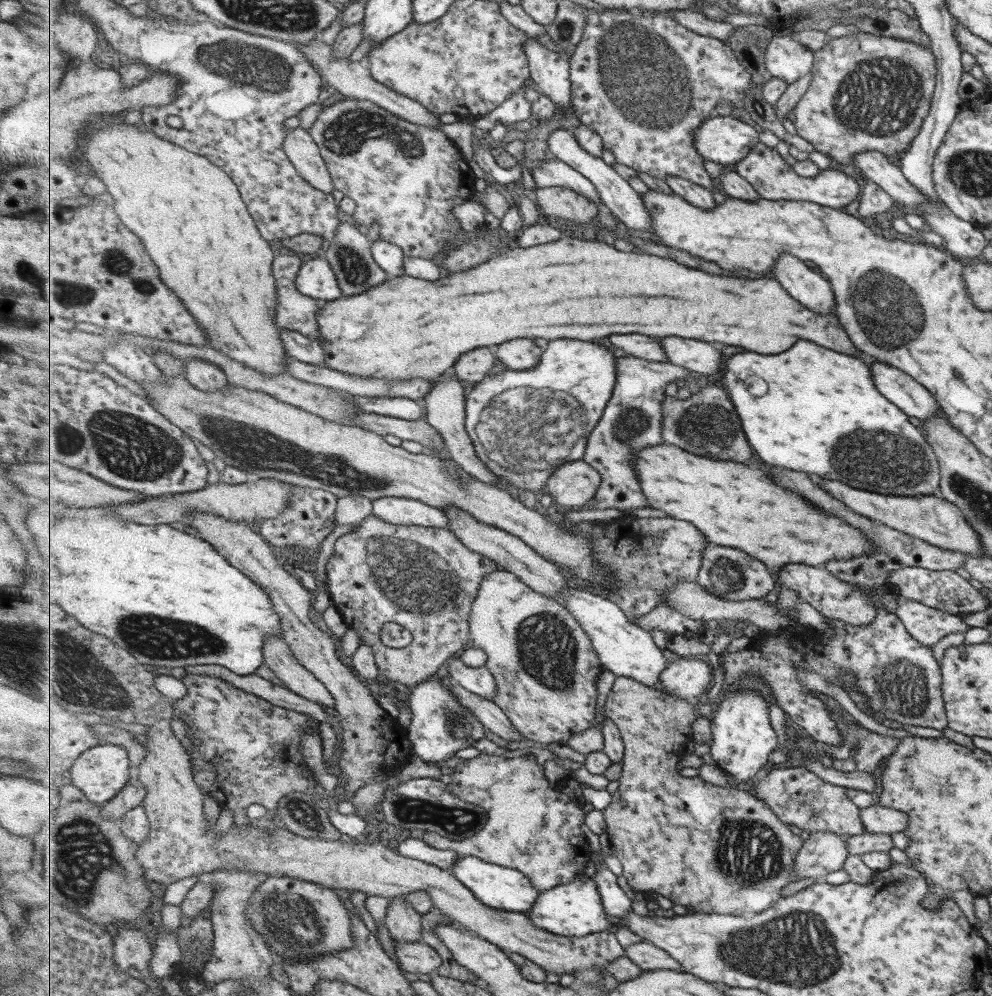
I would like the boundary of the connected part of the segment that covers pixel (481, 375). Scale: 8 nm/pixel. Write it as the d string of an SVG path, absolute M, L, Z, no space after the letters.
M481 347L461 356L452 373L460 380L478 384L492 372L494 366L495 355L492 354L492 349Z

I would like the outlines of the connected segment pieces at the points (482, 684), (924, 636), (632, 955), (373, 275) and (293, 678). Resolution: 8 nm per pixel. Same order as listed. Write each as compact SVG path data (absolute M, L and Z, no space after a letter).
M457 655L450 661L449 673L457 683L467 688L467 690L492 701L496 697L498 680L486 666L477 668L467 666L461 656Z
M896 596L895 602L894 615L907 634L923 646L931 647L945 635L965 633L969 629L957 615L937 611L903 596Z
M642 941L627 947L627 957L639 965L643 971L685 972L683 965L670 953L648 941Z
M347 222L339 223L337 235L333 240L329 240L329 244L325 248L325 256L337 275L339 286L344 295L361 294L391 278L388 272L383 270L373 258L371 248L373 248L372 241L365 234L361 234L359 228L355 228Z
M278 636L266 638L264 644L266 666L283 682L283 686L309 700L335 709L336 698L290 649L290 644Z

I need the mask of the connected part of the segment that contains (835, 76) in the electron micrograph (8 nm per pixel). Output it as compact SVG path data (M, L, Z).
M857 32L855 35L847 35L828 40L823 49L815 50L813 55L813 64L810 68L812 77L807 87L807 92L803 95L798 106L794 110L796 121L794 122L797 132L807 139L813 145L814 150L829 156L834 166L854 172L853 158L857 154L867 151L879 151L889 160L896 159L900 154L907 150L912 138L918 133L923 118L927 116L930 108L933 89L935 88L934 56L929 48L921 47L913 43L886 38L883 36L873 36L867 33Z

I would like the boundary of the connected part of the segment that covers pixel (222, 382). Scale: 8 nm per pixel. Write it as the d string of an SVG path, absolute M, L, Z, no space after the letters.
M198 358L187 360L185 377L191 384L207 392L224 390L230 385L226 372L220 366Z

